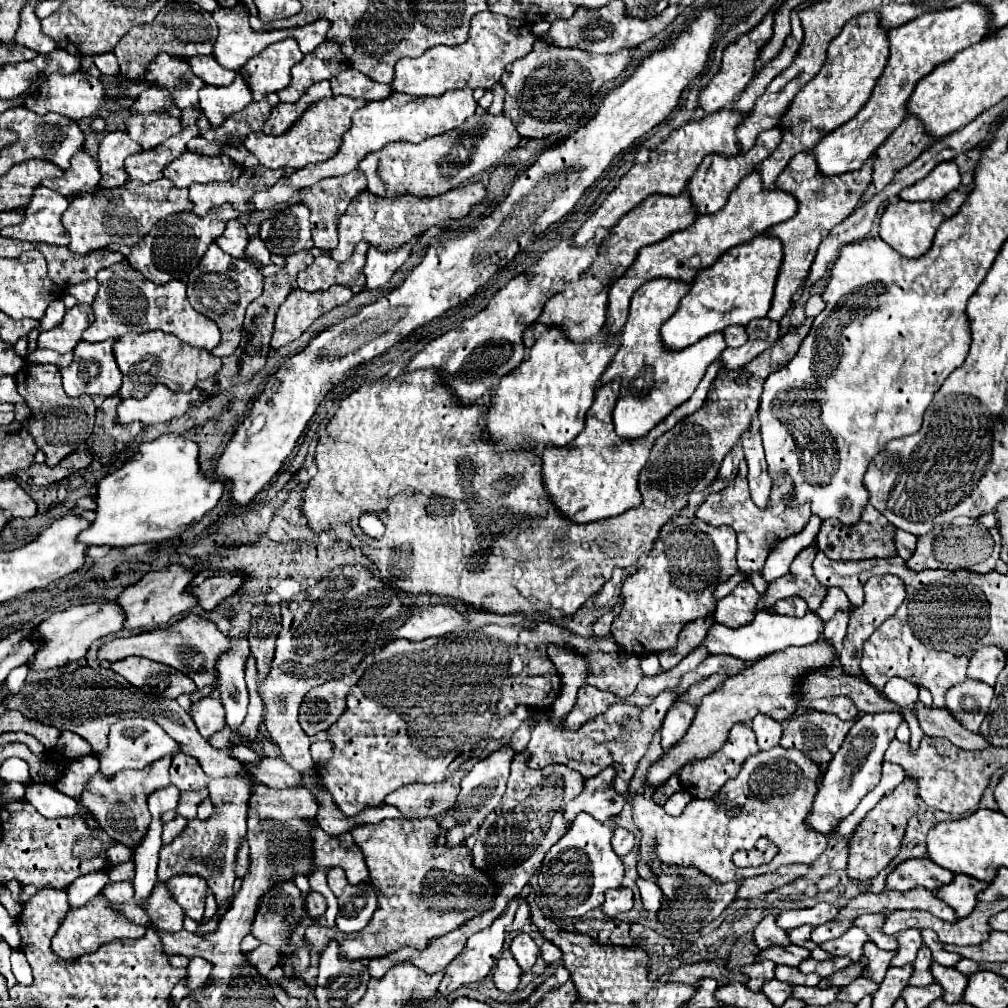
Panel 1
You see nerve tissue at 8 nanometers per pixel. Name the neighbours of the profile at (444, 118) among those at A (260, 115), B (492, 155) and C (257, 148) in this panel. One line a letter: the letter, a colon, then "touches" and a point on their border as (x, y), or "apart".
A: apart
B: touches (414, 142)
C: touches (348, 129)

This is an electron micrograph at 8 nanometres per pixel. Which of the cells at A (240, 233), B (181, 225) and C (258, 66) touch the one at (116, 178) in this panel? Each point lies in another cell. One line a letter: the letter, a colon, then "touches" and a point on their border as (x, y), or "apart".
A: apart
B: apart
C: apart

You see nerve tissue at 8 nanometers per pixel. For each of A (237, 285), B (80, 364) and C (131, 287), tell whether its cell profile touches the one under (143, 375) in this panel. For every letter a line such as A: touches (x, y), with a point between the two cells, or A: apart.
A: touches (214, 355)
B: touches (118, 366)
C: touches (167, 333)

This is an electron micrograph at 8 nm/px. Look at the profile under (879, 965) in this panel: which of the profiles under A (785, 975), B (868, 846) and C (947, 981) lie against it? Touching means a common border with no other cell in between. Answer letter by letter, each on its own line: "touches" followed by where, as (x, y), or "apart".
A: apart
B: apart
C: apart

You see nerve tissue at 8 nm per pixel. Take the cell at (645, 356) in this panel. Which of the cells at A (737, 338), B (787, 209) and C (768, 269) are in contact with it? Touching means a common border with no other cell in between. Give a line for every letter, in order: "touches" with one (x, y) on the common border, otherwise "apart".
A: touches (724, 339)
B: touches (640, 287)
C: touches (669, 317)

